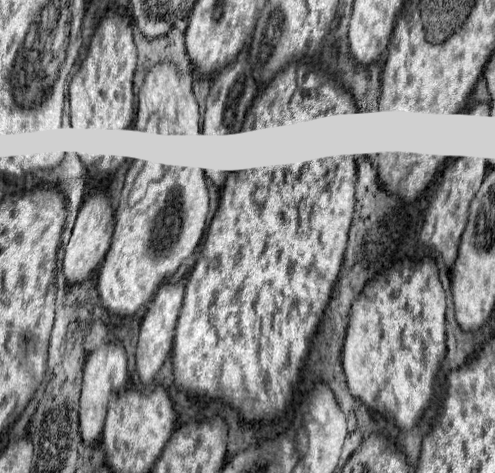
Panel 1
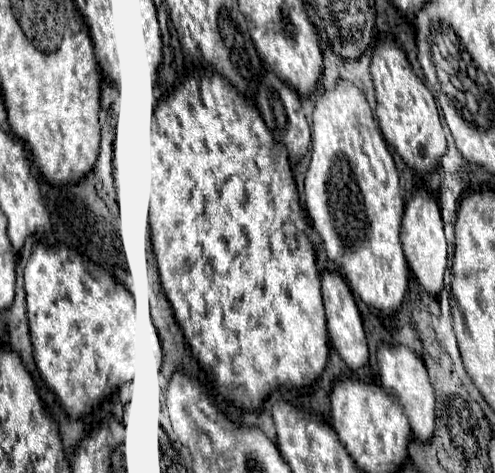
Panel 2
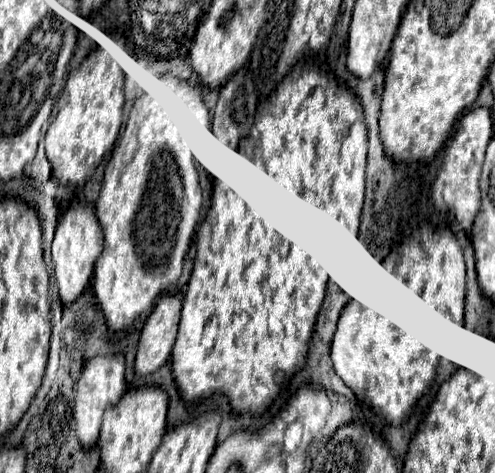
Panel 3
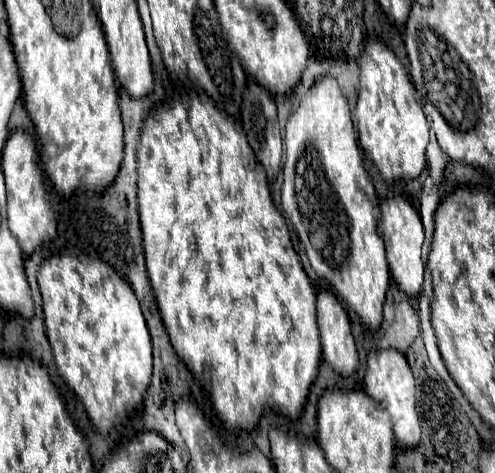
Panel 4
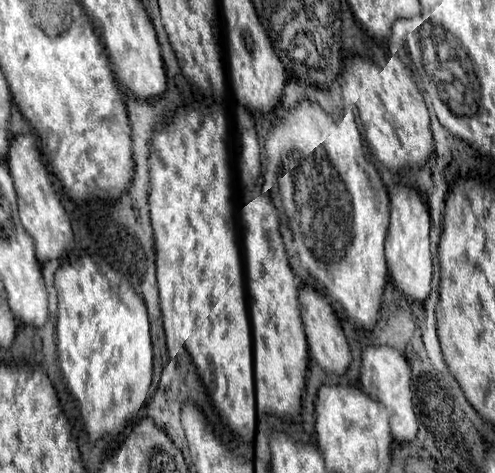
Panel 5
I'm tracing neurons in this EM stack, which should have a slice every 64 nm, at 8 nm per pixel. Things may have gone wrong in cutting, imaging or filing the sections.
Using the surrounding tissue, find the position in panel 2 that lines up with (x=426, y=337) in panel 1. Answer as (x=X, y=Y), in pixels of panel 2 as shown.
(x=48, y=322)

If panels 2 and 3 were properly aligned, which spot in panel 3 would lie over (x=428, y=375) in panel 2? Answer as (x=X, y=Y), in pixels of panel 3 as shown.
(x=80, y=378)

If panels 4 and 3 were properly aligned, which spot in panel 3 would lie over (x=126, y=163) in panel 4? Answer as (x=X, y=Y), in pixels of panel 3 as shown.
(x=375, y=144)

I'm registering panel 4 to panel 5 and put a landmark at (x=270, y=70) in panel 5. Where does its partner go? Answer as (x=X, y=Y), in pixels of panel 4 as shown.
(x=292, y=50)

